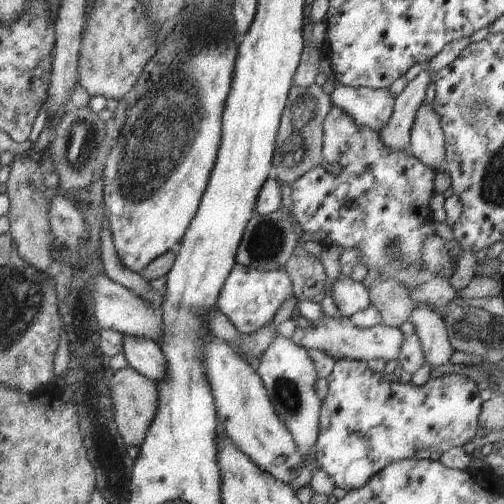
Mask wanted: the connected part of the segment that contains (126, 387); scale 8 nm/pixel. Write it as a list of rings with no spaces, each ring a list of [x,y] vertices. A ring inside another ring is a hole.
[[[128,365],[113,372],[111,380],[105,384],[105,388],[107,396],[115,405],[115,418],[121,436],[128,445],[140,447],[145,442],[147,432],[150,431],[155,416],[158,415],[158,384]]]

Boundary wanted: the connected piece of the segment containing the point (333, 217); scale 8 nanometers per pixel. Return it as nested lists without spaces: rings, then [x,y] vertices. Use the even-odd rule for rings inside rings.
[[[331,106],[322,122],[321,156],[324,166],[309,168],[299,176],[291,188],[292,218],[297,221],[302,232],[313,234],[322,248],[339,246],[339,248],[361,248],[358,260],[365,270],[375,270],[378,278],[393,278],[407,291],[417,288],[422,282],[417,276],[409,274],[409,266],[421,266],[421,246],[426,238],[433,236],[431,230],[432,216],[429,210],[429,196],[434,192],[433,170],[421,164],[409,150],[391,152],[385,150],[379,142],[378,133],[371,128],[357,126],[351,116]]]

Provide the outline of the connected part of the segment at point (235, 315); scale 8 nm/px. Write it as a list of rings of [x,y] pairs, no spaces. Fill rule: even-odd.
[[[235,263],[223,283],[222,291],[219,292],[217,307],[239,333],[250,335],[270,322],[279,310],[279,306],[291,296],[293,290],[291,290],[291,280],[285,272],[285,265],[271,272],[261,272]]]

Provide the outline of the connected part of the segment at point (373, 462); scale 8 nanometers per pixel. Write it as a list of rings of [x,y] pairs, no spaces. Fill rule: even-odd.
[[[339,359],[334,361],[333,368],[331,372],[329,372],[329,376],[327,376],[326,380],[327,393],[321,402],[321,408],[319,408],[319,432],[317,432],[315,449],[310,458],[315,459],[315,462],[317,462],[316,468],[321,468],[321,470],[331,478],[331,482],[333,482],[334,486],[339,486],[339,488],[343,488],[346,491],[362,487],[371,476],[379,472],[384,466],[387,466],[387,464],[391,464],[391,462],[429,459],[430,454],[433,452],[442,453],[447,452],[450,448],[461,447],[475,437],[482,401],[479,399],[478,390],[475,387],[476,383],[469,377],[450,373],[441,377],[429,378],[427,382],[421,384],[421,386],[411,386],[410,383],[398,381],[393,373],[387,374],[383,371],[373,372],[369,370],[365,361]]]

